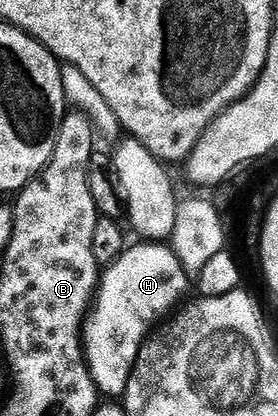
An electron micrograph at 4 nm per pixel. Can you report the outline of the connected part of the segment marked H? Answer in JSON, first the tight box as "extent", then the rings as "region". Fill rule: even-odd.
{"extent":[85,242,187,397],"region":[[[139,242],[136,248],[128,247],[119,261],[102,273],[97,301],[85,328],[85,351],[95,384],[104,397],[122,397],[126,393],[133,380],[140,348],[152,329],[180,303],[178,300],[187,283],[187,271],[163,242]]]}

